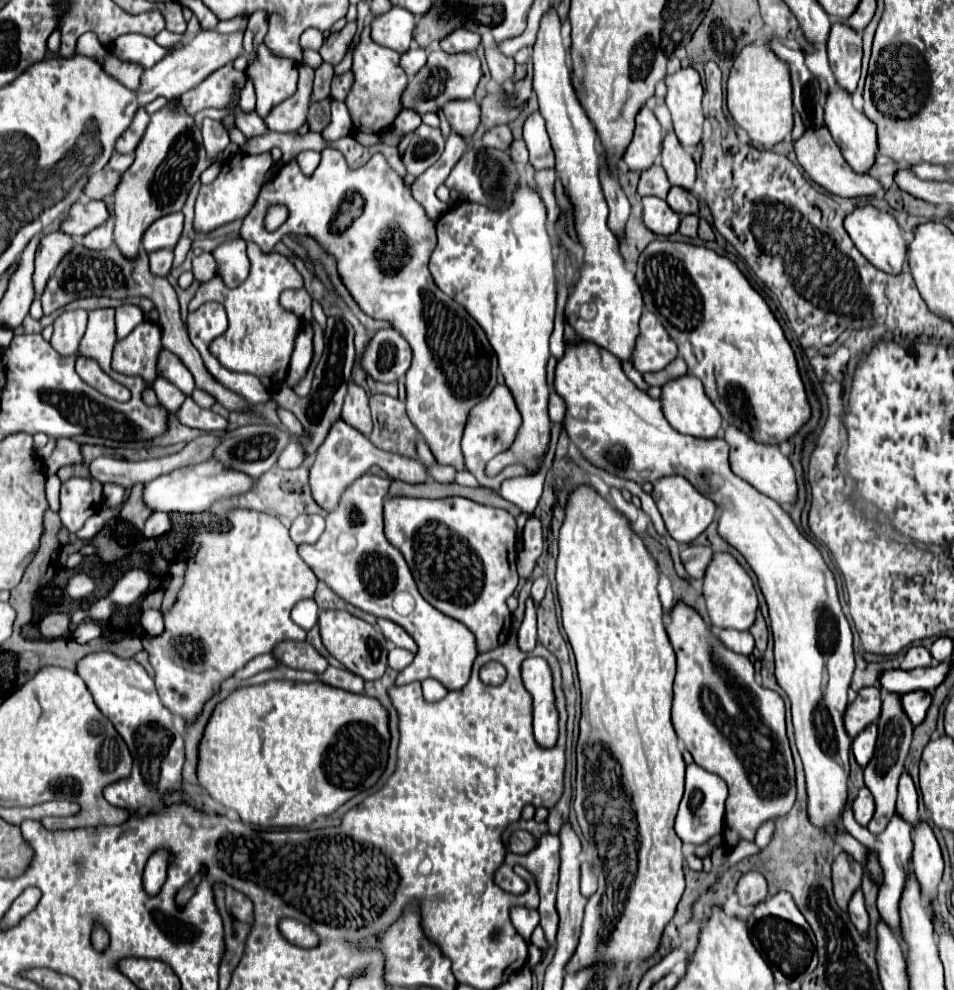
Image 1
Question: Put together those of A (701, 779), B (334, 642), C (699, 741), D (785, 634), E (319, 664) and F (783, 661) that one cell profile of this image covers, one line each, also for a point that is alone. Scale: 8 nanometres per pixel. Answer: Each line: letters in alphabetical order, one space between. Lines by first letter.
A
B
C
D F
E

